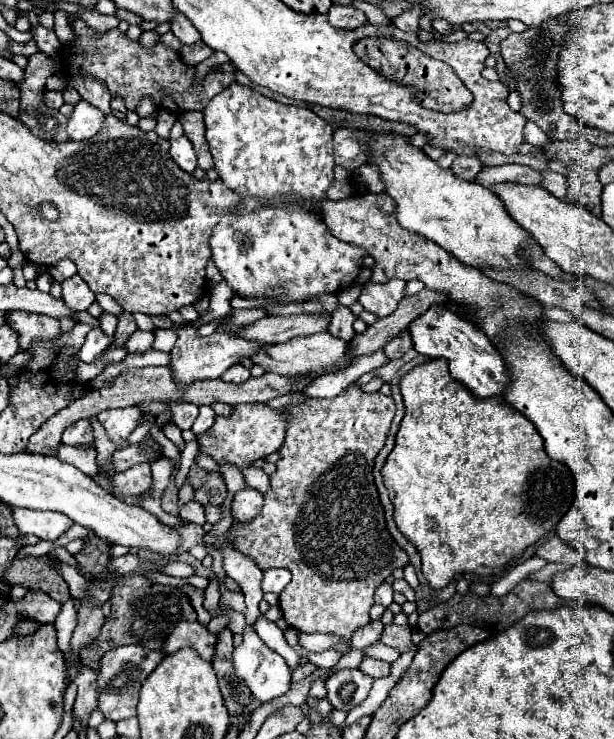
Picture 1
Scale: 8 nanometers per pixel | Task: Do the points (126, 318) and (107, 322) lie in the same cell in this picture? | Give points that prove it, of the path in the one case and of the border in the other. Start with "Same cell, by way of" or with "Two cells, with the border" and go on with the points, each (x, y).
Two cells, with the border (112, 340), (114, 339), (115, 329), (118, 323), (118, 317)

